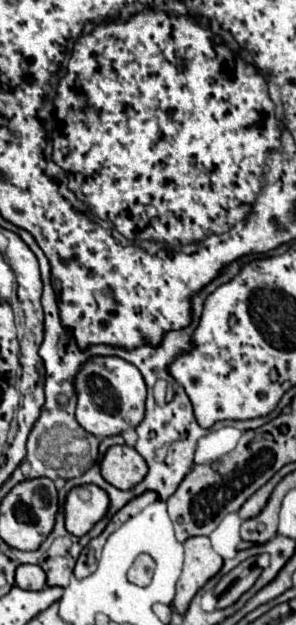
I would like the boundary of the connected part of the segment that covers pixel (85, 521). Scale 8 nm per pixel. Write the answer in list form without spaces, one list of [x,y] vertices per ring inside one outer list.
[[[79,485],[65,499],[65,529],[71,535],[85,535],[107,513],[109,497],[97,485]]]

